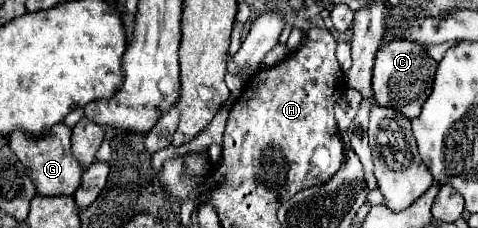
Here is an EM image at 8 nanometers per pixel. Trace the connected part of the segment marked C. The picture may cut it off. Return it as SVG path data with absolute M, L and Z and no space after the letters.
M392 40L376 54L374 78L372 78L376 104L384 108L392 108L402 116L406 116L408 120L414 120L432 92L436 66L438 64L426 54L426 50L420 44L414 44L410 40Z

